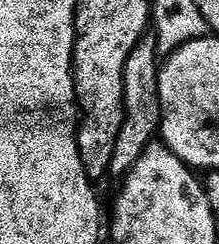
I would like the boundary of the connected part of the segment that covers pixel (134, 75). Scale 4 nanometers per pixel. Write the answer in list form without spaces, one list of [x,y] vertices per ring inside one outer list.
[[[145,36],[129,52],[129,60],[125,60],[125,76],[123,77],[123,123],[121,133],[117,135],[117,144],[113,148],[110,177],[116,180],[126,178],[127,173],[141,160],[141,152],[150,142],[156,141],[160,133],[161,100],[159,99],[159,67],[161,55],[154,37]]]

